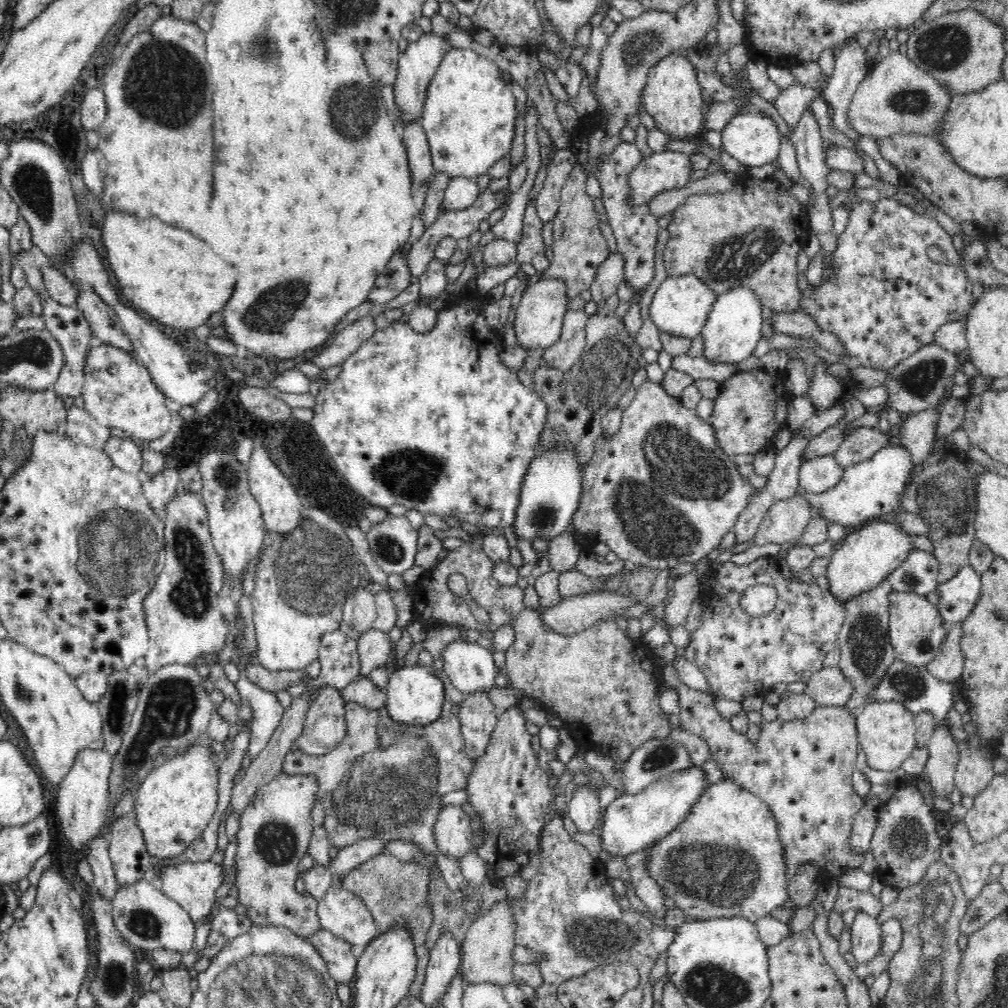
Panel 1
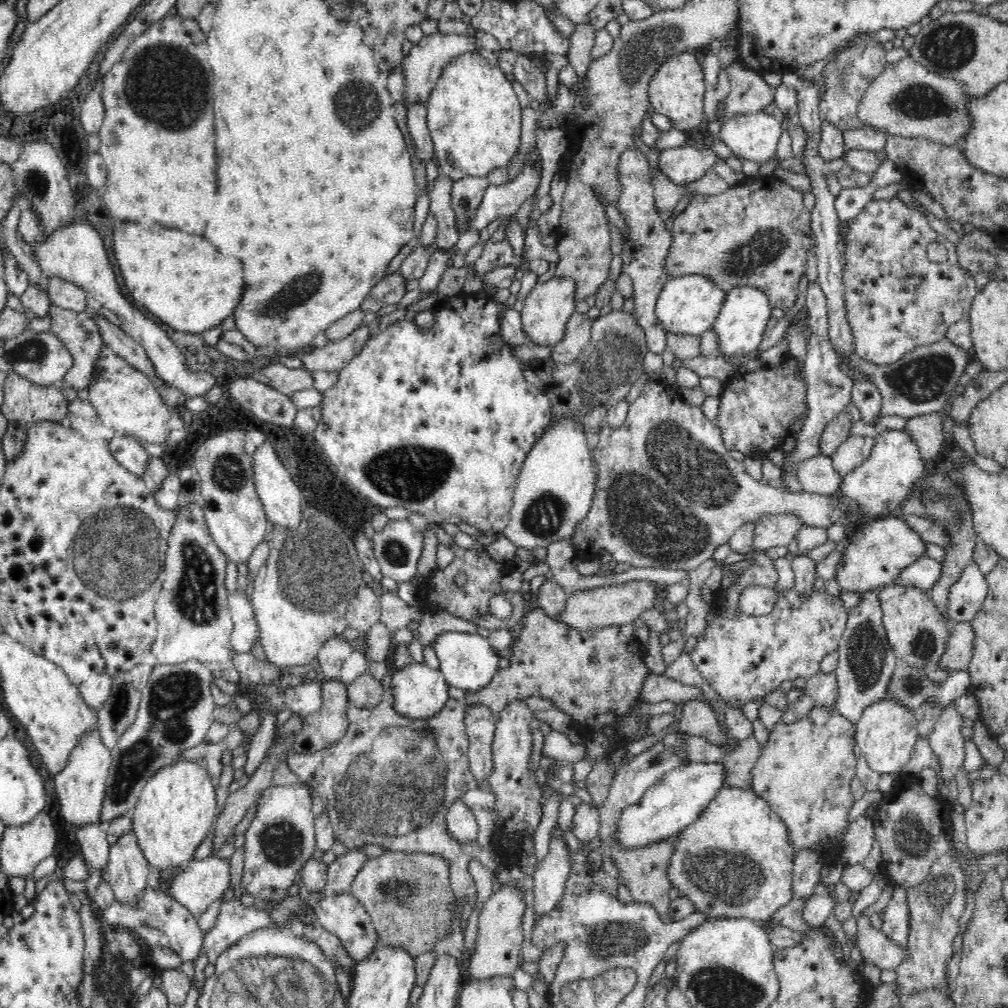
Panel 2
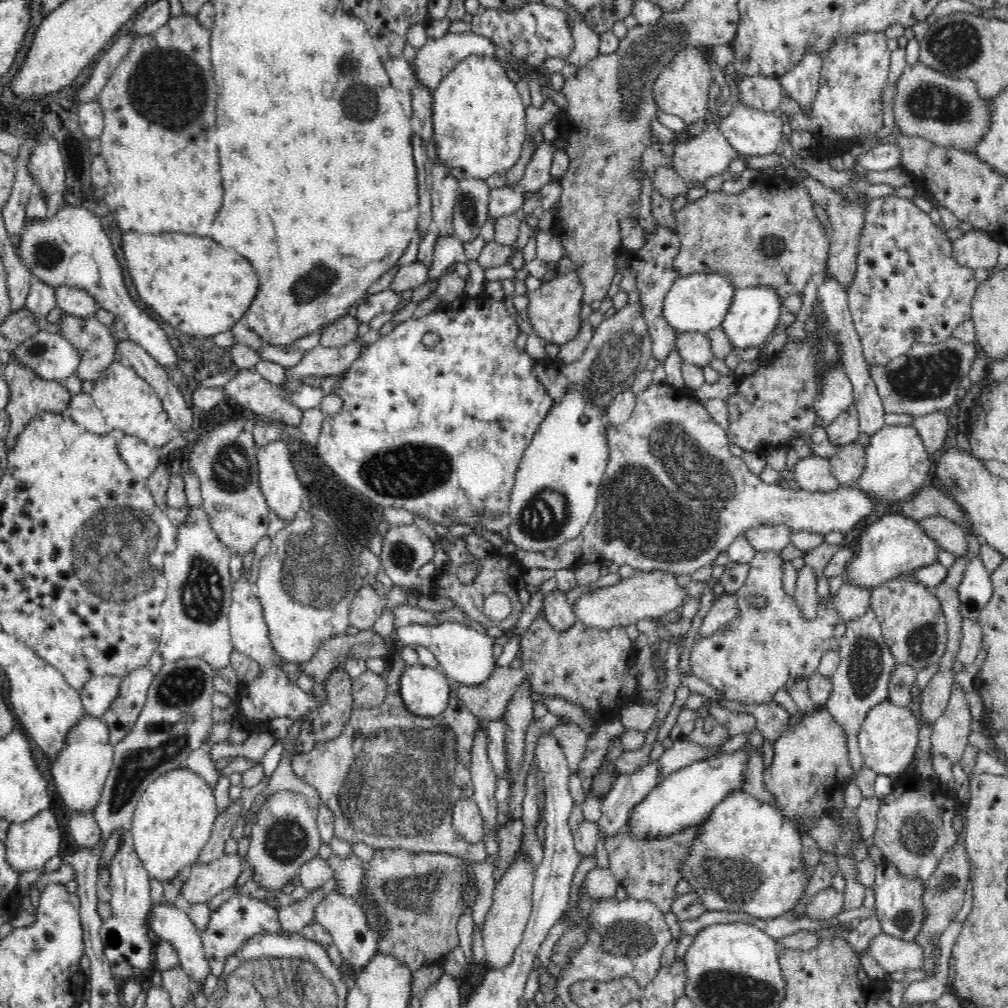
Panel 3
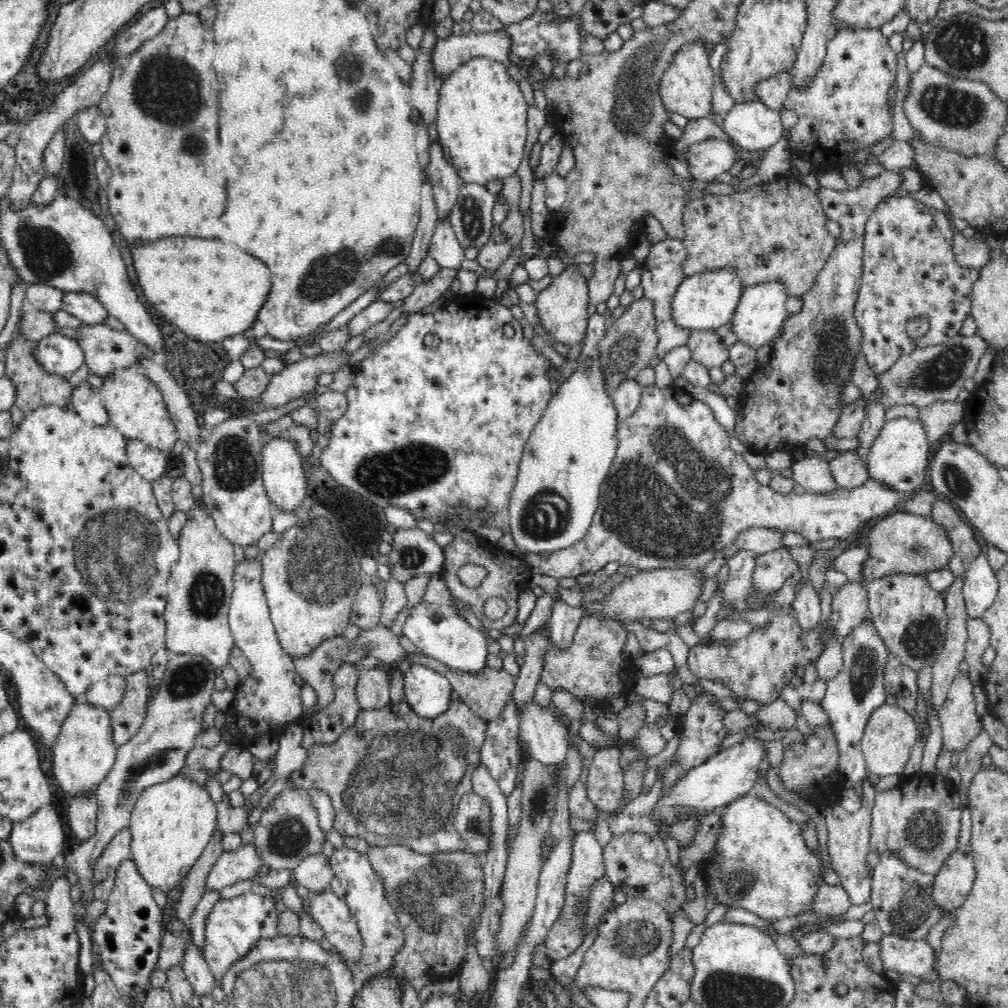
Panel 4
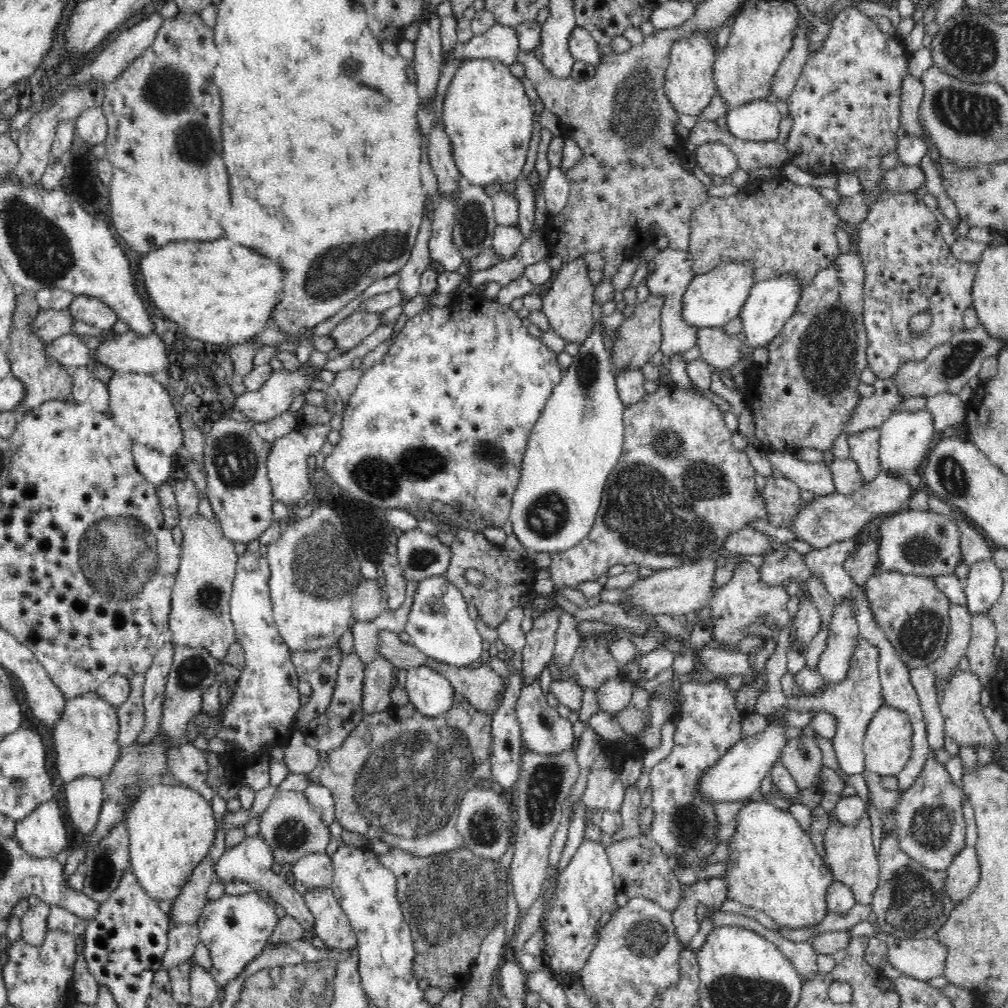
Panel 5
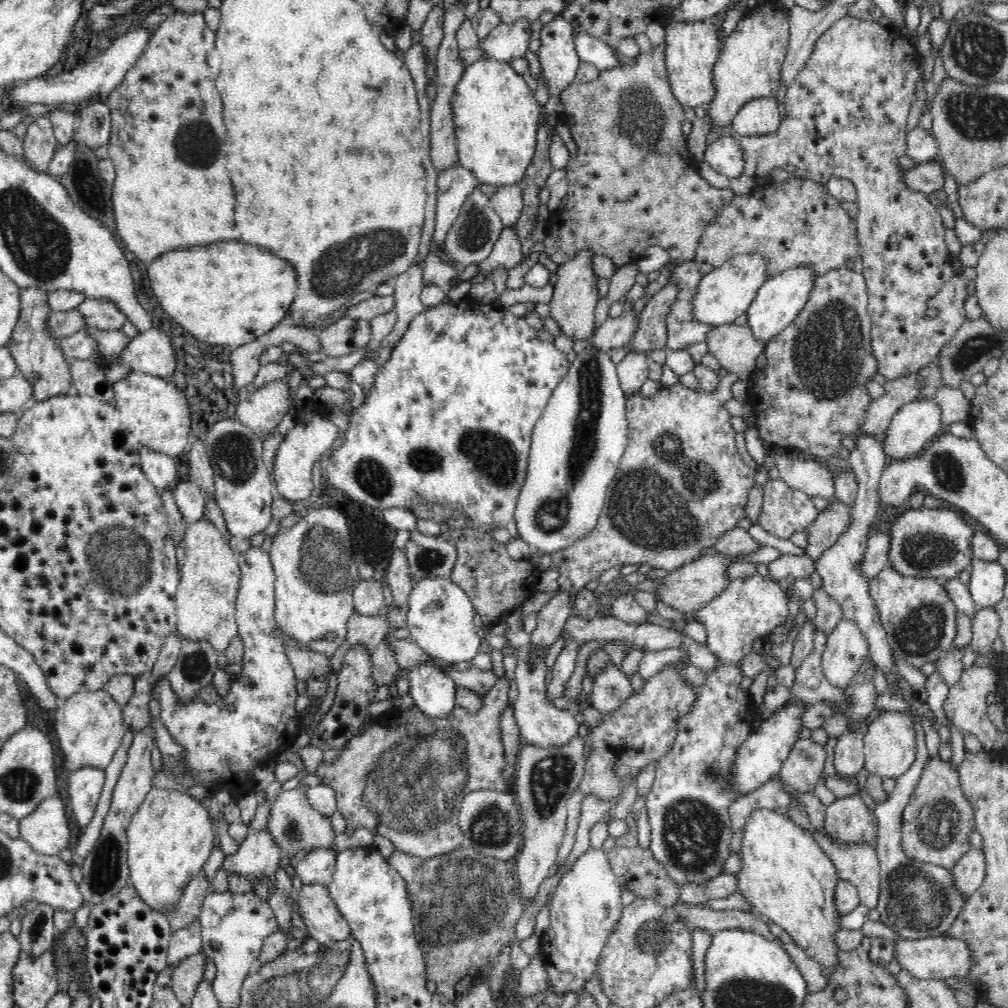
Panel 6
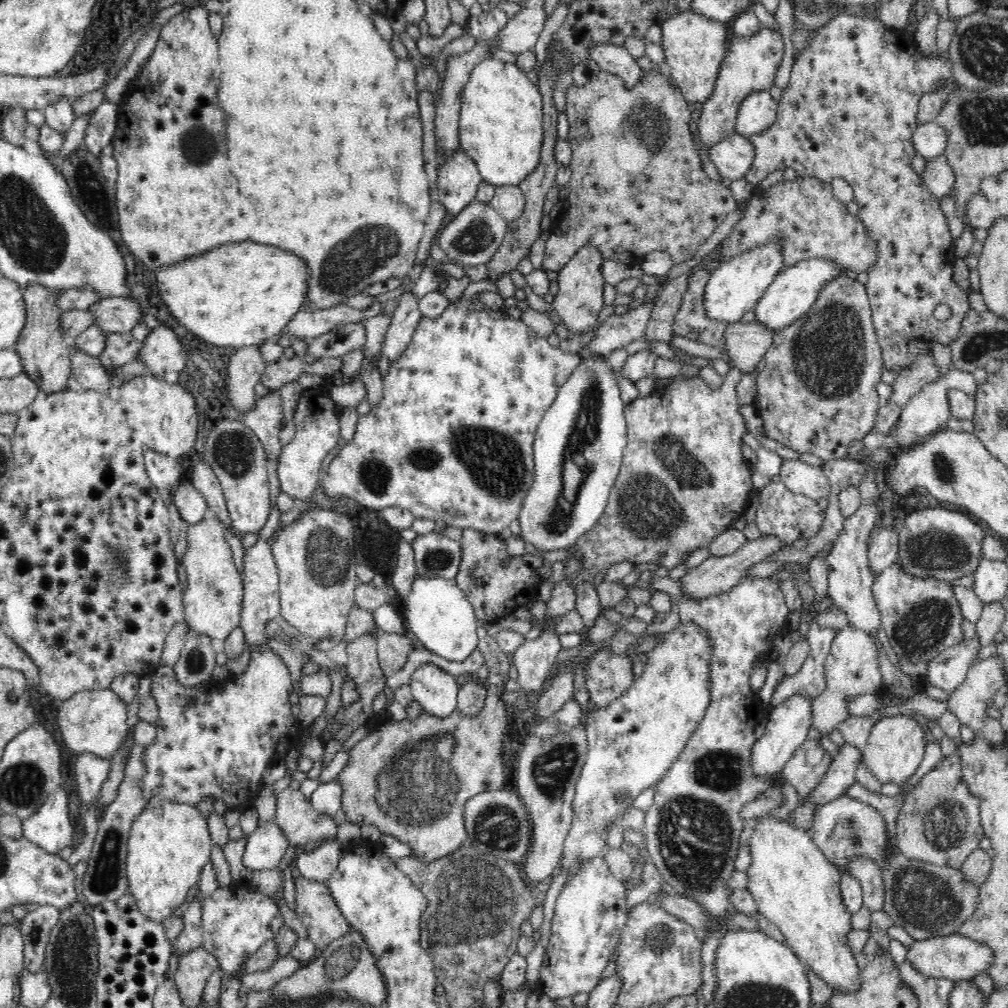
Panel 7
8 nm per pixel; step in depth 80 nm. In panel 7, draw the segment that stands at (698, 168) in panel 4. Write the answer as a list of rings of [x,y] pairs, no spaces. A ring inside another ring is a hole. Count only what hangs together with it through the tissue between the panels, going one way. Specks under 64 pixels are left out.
[[[735,133],[712,146],[709,158],[722,177],[731,181],[742,180],[754,160],[754,150],[751,147],[750,138]]]

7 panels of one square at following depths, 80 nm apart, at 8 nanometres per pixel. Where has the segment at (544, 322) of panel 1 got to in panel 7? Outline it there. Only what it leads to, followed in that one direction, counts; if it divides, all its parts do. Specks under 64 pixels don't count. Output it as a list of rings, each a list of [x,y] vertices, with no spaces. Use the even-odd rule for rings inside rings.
[[[590,246],[579,249],[576,254],[566,262],[566,266],[558,272],[558,292],[553,298],[553,308],[557,316],[562,318],[562,322],[572,333],[572,337],[578,334],[586,338],[595,329],[598,314],[604,306],[604,284],[602,276],[602,262],[605,258],[600,254],[598,247]]]

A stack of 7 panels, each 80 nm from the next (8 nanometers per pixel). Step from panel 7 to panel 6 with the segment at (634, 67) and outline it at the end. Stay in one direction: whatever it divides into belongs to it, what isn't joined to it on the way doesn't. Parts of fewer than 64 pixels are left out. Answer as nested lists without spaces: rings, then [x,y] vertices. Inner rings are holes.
[[[584,33],[577,35],[574,39],[578,57],[581,61],[590,62],[600,71],[607,69],[618,69],[623,64],[623,56],[614,47],[588,36]]]

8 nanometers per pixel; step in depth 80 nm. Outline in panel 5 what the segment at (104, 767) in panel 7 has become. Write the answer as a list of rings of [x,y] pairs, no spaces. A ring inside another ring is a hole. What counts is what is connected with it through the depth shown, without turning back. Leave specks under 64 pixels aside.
[[[84,776],[66,784],[64,792],[68,816],[76,830],[82,836],[92,833],[102,806],[102,780]]]

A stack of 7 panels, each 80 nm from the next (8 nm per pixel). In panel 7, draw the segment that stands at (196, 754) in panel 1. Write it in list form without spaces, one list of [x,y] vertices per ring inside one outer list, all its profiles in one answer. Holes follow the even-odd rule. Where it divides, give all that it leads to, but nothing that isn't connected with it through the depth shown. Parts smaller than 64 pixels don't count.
[[[152,796],[142,812],[135,818],[129,832],[126,859],[126,874],[129,892],[134,897],[140,912],[150,920],[162,923],[176,908],[186,903],[190,888],[200,880],[202,868],[210,861],[213,839],[209,825],[196,805],[186,801],[174,801],[166,797]]]

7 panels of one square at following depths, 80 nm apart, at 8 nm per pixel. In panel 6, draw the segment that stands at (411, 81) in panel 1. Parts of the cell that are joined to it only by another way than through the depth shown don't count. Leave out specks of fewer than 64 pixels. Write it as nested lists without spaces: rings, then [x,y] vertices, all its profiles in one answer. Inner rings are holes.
[[[528,20],[501,23],[486,39],[479,39],[478,46],[483,48],[486,59],[511,63],[529,52],[530,30],[531,22]]]

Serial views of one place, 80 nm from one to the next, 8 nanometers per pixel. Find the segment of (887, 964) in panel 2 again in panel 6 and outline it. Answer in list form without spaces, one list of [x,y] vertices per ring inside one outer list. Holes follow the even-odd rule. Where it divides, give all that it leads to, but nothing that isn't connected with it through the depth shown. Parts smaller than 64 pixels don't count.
[[[930,937],[916,940],[904,939],[893,941],[895,959],[911,976],[920,979],[933,979],[944,981],[947,978],[958,977],[960,973],[968,972],[968,969],[975,964],[971,960],[971,950],[966,943],[956,938]]]

